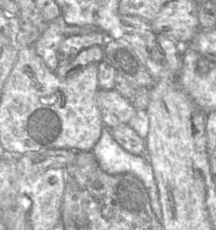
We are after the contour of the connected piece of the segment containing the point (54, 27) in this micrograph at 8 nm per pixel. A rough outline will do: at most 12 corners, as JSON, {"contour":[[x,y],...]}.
{"contour":[[59,17],[48,22],[33,45],[51,71],[60,63],[58,48],[66,23]]}

